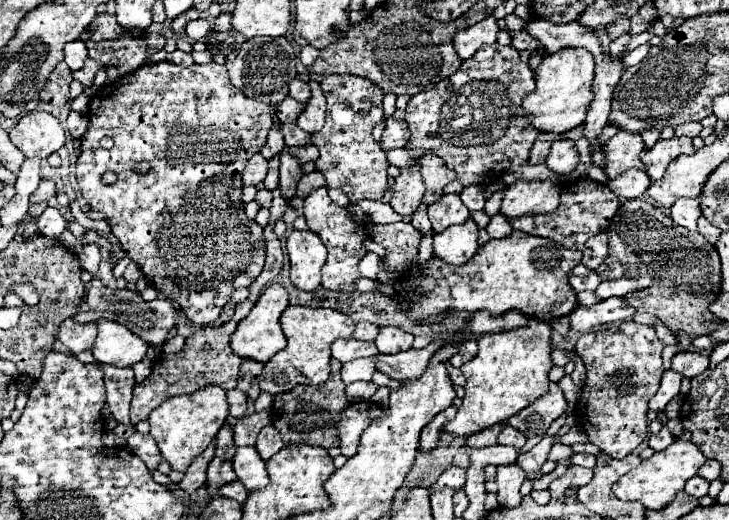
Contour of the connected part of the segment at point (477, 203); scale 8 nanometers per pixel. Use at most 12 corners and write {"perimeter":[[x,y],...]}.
{"perimeter":[[482,186],[464,188],[460,198],[470,212],[486,204]]}

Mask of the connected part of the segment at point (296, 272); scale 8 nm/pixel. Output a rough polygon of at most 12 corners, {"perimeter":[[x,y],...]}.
{"perimeter":[[310,230],[286,240],[290,280],[300,290],[320,286],[326,246]]}

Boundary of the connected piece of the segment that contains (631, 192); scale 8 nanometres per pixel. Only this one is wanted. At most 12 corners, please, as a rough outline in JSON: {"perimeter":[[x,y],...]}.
{"perimeter":[[628,170],[608,188],[620,198],[638,198],[650,186],[644,170]]}

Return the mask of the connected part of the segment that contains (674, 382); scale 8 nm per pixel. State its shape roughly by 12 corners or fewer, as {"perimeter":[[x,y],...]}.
{"perimeter":[[666,370],[650,410],[660,412],[680,394],[682,376]]}

